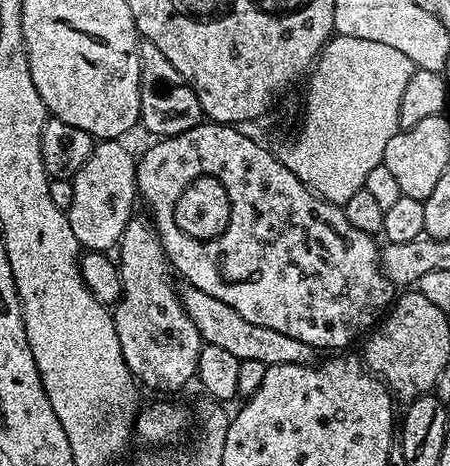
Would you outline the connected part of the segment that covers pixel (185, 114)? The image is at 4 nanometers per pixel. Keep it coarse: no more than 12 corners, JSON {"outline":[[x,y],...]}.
{"outline":[[143,41],[140,126],[171,138],[204,115],[172,60]]}

